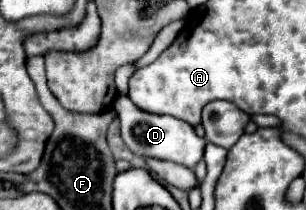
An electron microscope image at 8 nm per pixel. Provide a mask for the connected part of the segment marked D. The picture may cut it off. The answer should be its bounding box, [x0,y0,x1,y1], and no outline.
[112,95,206,169]

